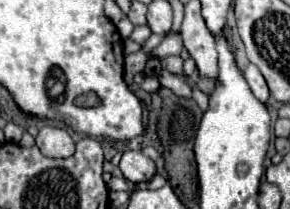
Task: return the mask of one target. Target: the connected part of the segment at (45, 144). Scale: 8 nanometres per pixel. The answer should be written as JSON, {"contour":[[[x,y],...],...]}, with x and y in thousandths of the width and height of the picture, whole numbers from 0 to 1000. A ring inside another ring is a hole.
{"contour":[[[148,603],[121,660],[128,708],[169,756],[238,756],[259,727],[259,679],[231,622]]]}

